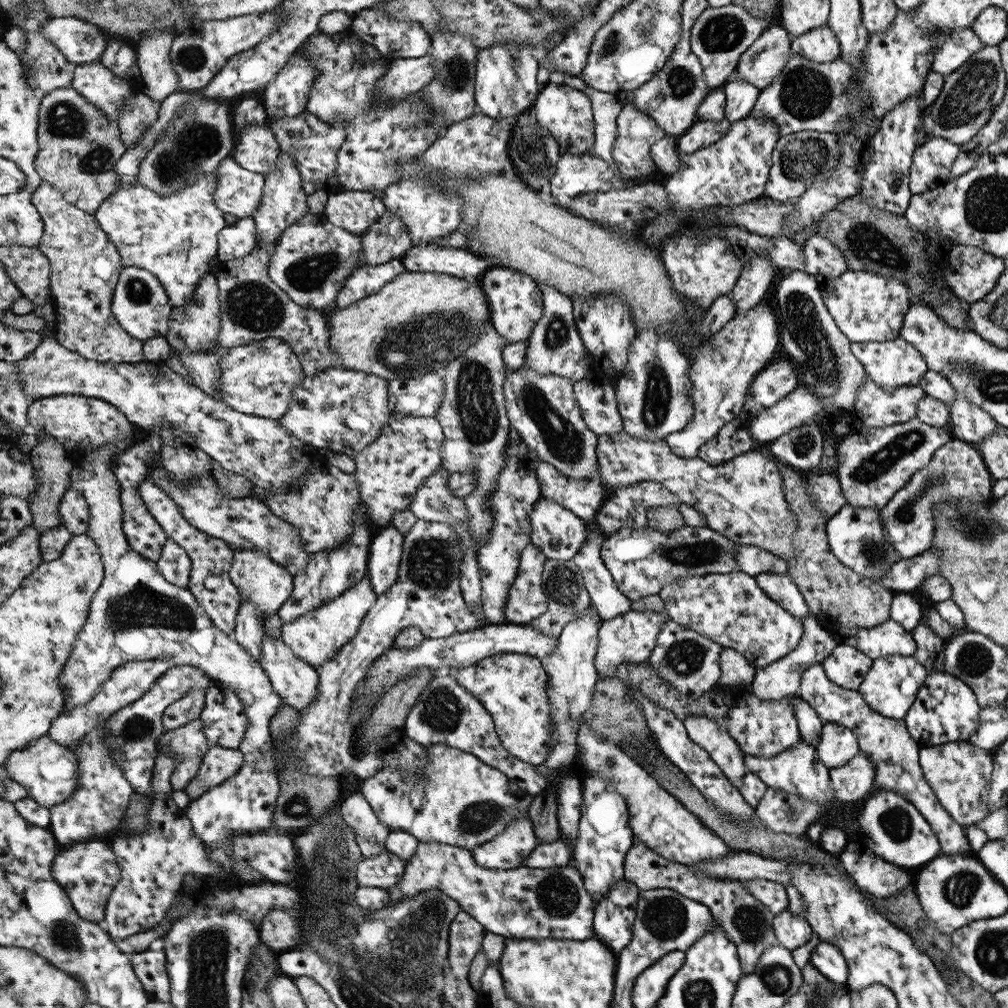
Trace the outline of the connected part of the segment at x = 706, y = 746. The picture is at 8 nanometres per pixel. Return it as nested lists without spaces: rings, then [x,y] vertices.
[[[689,716],[683,721],[686,732],[700,748],[711,754],[713,761],[722,769],[723,775],[736,787],[748,772],[744,752],[739,743],[728,734],[725,724],[701,716]]]

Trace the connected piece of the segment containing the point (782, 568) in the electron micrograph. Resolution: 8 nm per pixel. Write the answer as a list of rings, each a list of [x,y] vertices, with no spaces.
[[[736,546],[735,559],[740,572],[756,577],[763,572],[786,573],[789,566],[778,556],[754,546]]]

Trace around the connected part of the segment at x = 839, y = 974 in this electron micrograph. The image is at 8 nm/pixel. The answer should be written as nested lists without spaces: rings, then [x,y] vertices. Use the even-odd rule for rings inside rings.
[[[818,942],[812,950],[810,965],[816,967],[824,977],[843,985],[846,985],[847,978],[850,976],[851,968],[848,966],[848,960],[844,959],[840,948],[832,942]]]

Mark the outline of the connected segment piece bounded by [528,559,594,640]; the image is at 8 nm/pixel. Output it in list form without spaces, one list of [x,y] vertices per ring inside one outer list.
[[[548,559],[547,564],[543,566],[542,585],[547,595],[547,612],[542,617],[530,621],[528,625],[542,634],[547,634],[549,637],[558,640],[565,624],[579,619],[588,607],[594,608],[594,606],[591,604],[581,570],[572,562],[572,559]]]

